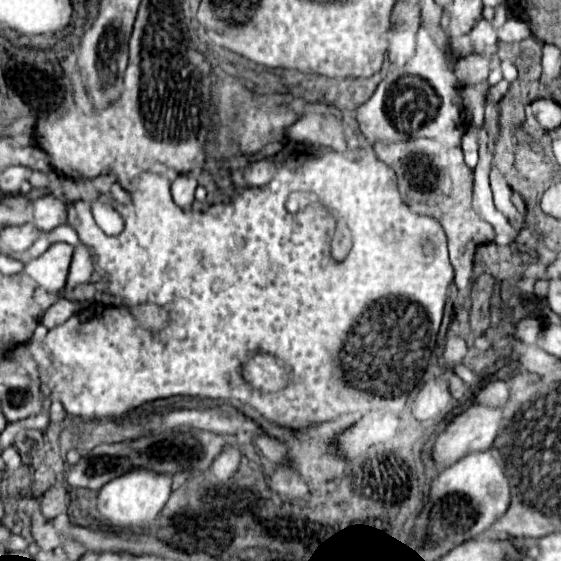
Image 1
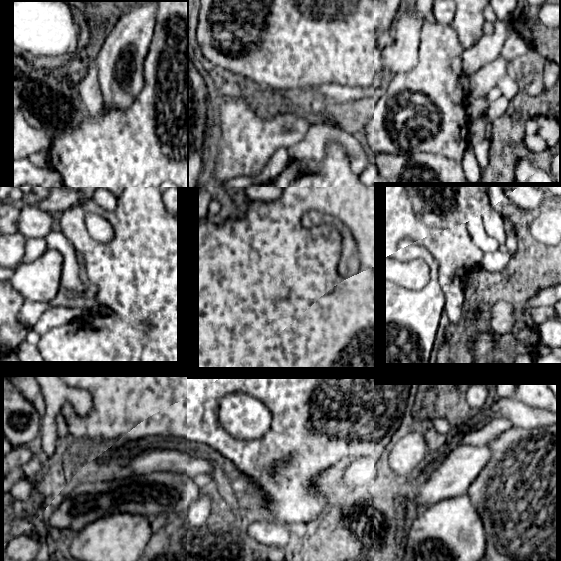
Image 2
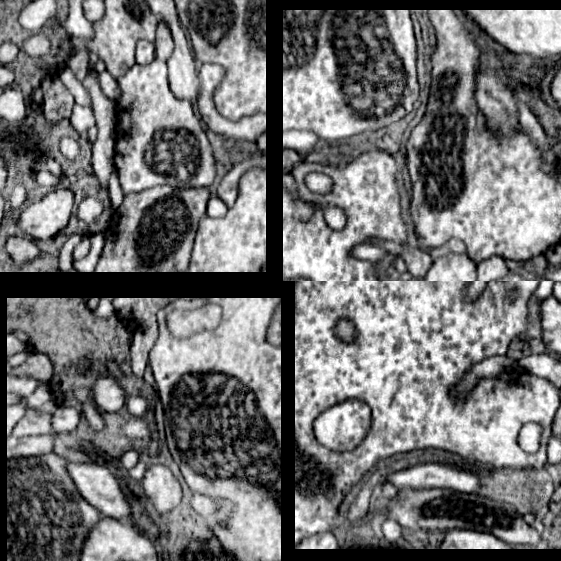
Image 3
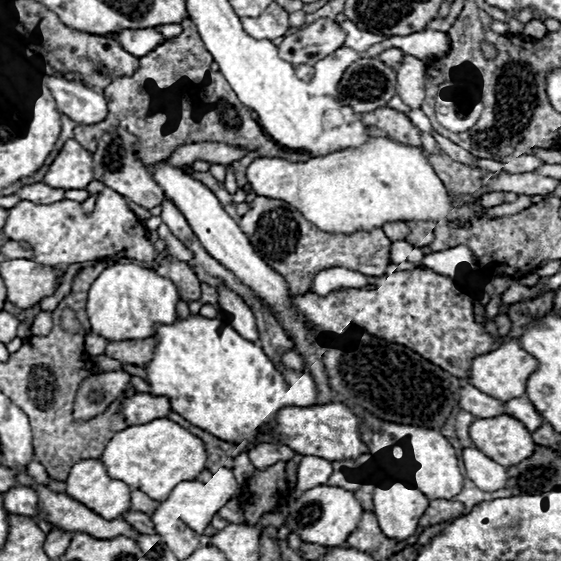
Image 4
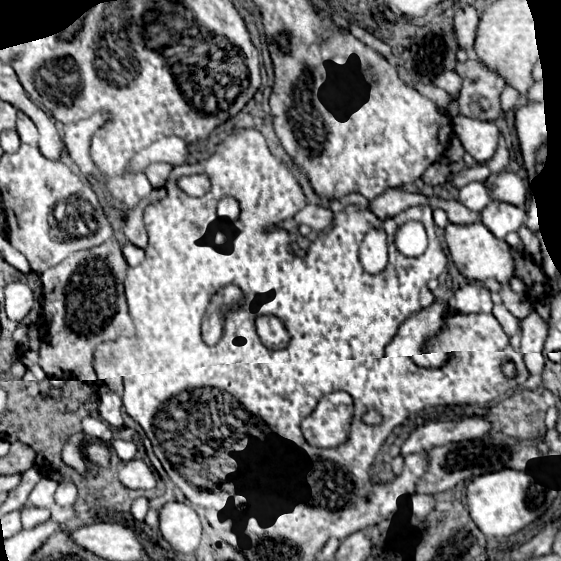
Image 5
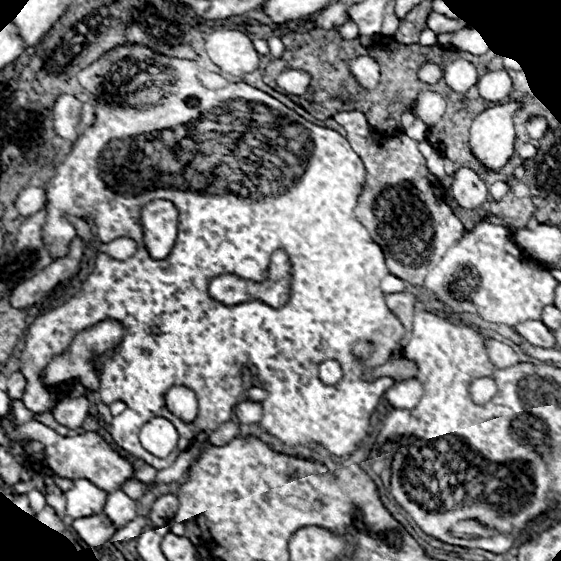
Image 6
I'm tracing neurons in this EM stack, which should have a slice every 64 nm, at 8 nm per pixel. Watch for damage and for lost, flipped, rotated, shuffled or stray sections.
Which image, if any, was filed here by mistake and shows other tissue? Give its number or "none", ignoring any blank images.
4

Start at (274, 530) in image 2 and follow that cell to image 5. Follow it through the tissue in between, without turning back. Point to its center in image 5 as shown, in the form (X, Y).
(350, 558)

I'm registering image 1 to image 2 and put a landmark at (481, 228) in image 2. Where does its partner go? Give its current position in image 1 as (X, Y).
(490, 201)

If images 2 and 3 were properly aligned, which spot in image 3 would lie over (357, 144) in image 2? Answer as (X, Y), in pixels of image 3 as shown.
(232, 177)

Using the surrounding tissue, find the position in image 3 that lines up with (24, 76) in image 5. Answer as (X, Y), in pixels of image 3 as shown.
(181, 1)

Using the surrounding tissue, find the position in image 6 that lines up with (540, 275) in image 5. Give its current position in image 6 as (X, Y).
(28, 471)

